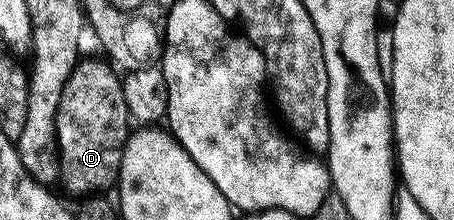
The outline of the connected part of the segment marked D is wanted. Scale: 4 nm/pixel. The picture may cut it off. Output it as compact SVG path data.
M86 56L78 60L63 87L57 112L57 152L61 159L60 184L78 195L105 191L118 180L125 143L131 136L131 116L124 101L122 78L118 70L108 60L99 61L96 56Z

